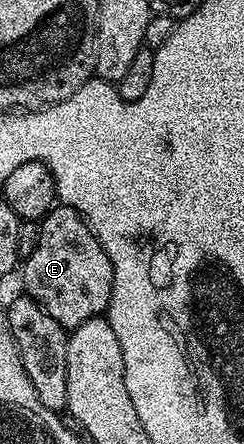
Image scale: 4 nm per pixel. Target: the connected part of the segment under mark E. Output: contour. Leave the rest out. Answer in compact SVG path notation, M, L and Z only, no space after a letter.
M55 205L41 219L36 248L32 256L25 258L21 270L25 293L64 327L73 328L84 324L84 320L99 317L110 303L114 283L112 260L108 260L82 215L70 206Z

